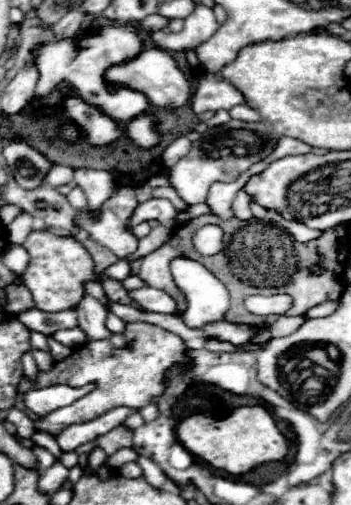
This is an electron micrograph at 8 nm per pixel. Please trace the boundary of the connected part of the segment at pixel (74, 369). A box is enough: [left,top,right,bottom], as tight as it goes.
[16,323,194,437]

